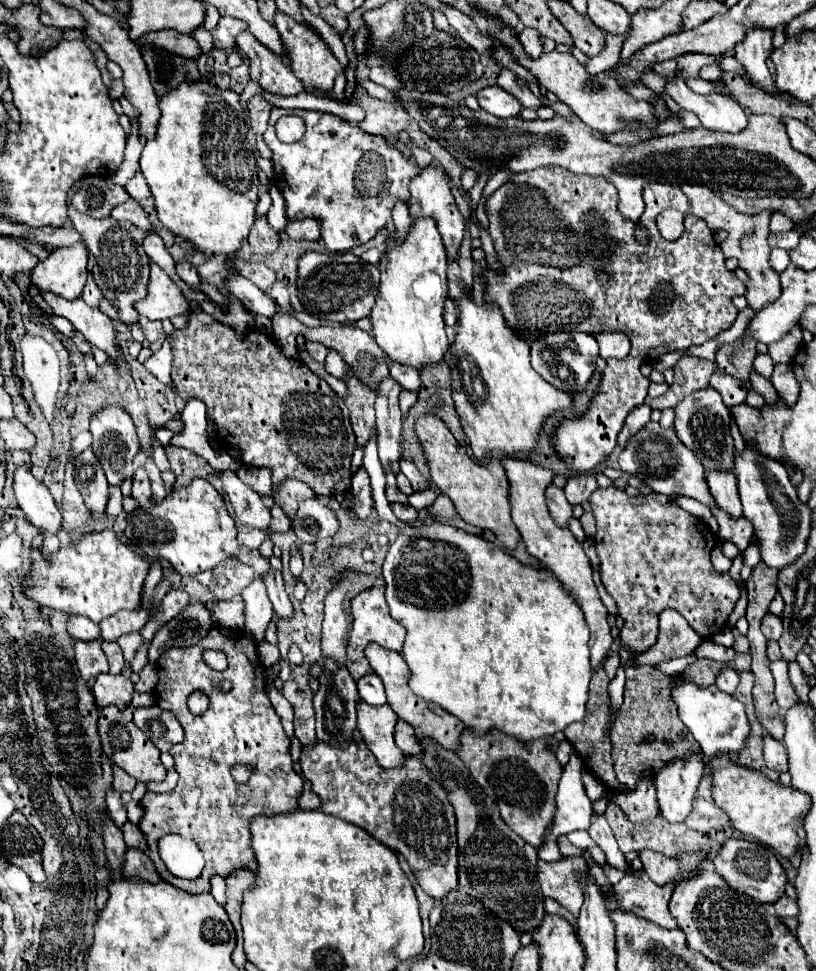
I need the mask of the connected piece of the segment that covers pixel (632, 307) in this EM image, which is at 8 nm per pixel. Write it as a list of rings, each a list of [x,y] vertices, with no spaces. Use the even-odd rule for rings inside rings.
[[[545,166],[531,172],[515,174],[515,182],[503,184],[485,200],[485,214],[489,218],[489,236],[497,250],[497,260],[503,266],[503,272],[491,270],[483,274],[485,296],[491,304],[499,304],[505,322],[509,324],[509,328],[515,328],[517,336],[533,342],[545,332],[561,330],[601,334],[615,330],[627,334],[627,338],[631,340],[629,356],[625,356],[623,360],[609,360],[607,370],[603,372],[599,394],[591,402],[587,414],[579,420],[563,422],[555,434],[555,450],[559,452],[559,456],[573,470],[591,470],[613,452],[625,416],[629,416],[629,412],[637,408],[637,404],[643,404],[647,396],[649,380],[643,380],[639,372],[643,360],[655,360],[661,354],[673,350],[689,350],[691,346],[703,344],[705,340],[713,338],[721,330],[727,330],[739,314],[731,298],[743,296],[745,284],[739,282],[735,274],[725,268],[725,256],[719,244],[715,244],[711,228],[701,218],[689,214],[689,200],[679,186],[657,182],[645,186],[645,212],[639,218],[639,224],[645,226],[651,234],[647,246],[639,246],[633,240],[635,222],[621,216],[617,208],[617,190],[609,180],[601,176],[597,178],[587,174],[573,174],[557,166]],[[663,208],[677,208],[685,214],[685,232],[675,242],[665,240],[657,230],[655,220]],[[597,270],[605,270],[611,276],[613,284],[603,288],[597,280]],[[575,296],[583,298],[581,308],[575,308]]]

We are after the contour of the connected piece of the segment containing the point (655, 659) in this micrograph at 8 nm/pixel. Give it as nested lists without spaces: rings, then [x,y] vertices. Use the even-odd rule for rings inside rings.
[[[665,610],[659,618],[657,642],[649,648],[649,652],[633,654],[633,664],[657,666],[661,662],[691,654],[699,644],[701,638],[691,630],[691,626],[675,610]]]

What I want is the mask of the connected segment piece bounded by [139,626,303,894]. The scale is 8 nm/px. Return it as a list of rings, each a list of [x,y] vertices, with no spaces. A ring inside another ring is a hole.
[[[215,626],[199,644],[191,648],[171,648],[163,652],[157,662],[157,704],[177,716],[185,730],[185,740],[169,750],[179,774],[177,786],[165,794],[147,792],[143,796],[143,818],[139,828],[149,844],[149,858],[155,862],[163,880],[193,894],[209,892],[209,880],[213,876],[227,878],[241,868],[257,874],[249,832],[251,822],[257,816],[277,816],[299,810],[299,796],[303,792],[303,780],[295,772],[289,754],[289,738],[265,692],[265,668],[257,660],[255,642],[245,638],[245,632]],[[205,650],[225,652],[229,662],[227,670],[217,672],[207,666],[203,660]],[[221,680],[229,680],[233,688],[223,692],[217,688]],[[195,690],[205,692],[211,700],[203,716],[195,716],[187,708],[187,696]],[[235,764],[249,764],[253,768],[245,784],[239,784],[231,776]],[[163,834],[179,834],[191,838],[199,846],[205,856],[205,868],[199,878],[181,880],[167,870],[157,848]]]

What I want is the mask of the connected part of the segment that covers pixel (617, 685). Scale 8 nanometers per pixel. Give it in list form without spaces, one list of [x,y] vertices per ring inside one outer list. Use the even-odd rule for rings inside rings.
[[[625,662],[621,663],[616,672],[616,677],[610,681],[608,686],[609,698],[611,700],[611,712],[616,712],[623,704],[624,686],[626,682]]]

